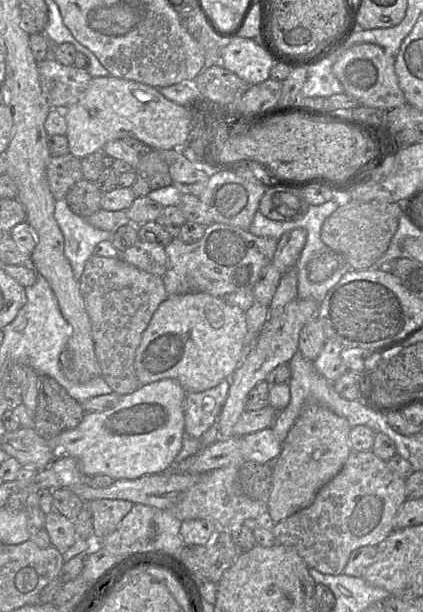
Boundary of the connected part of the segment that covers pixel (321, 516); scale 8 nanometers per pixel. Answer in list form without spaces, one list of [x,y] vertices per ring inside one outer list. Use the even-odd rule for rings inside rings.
[[[372,450],[351,451],[339,473],[316,494],[312,504],[277,522],[273,527],[276,544],[293,549],[308,565],[321,573],[343,573],[350,554],[365,545],[377,546],[392,531],[393,519],[406,500],[406,479],[389,467],[387,461],[378,458]]]

